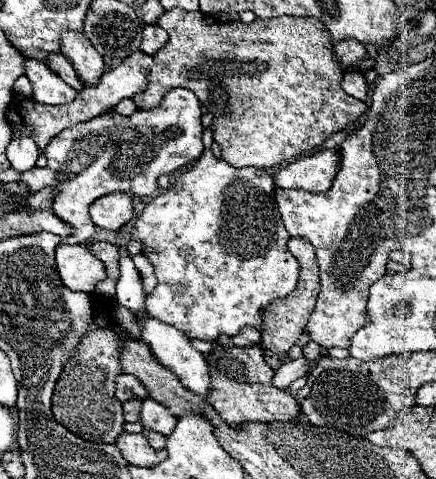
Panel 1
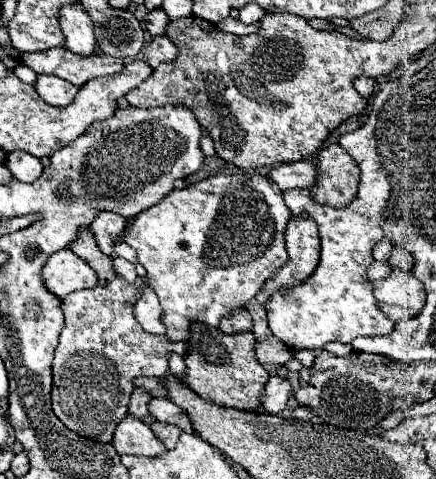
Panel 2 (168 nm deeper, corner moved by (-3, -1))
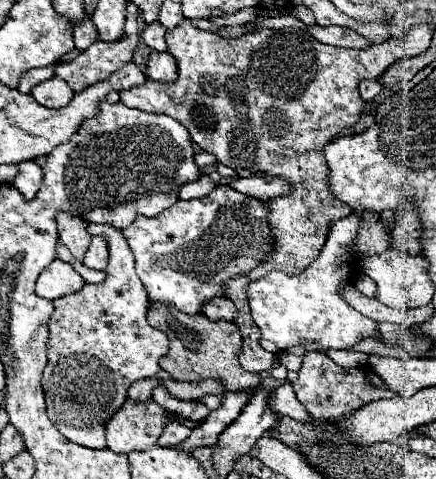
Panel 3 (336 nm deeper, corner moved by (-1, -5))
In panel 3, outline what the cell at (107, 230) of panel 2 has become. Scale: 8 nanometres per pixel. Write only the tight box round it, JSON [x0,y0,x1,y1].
[82,235,108,269]

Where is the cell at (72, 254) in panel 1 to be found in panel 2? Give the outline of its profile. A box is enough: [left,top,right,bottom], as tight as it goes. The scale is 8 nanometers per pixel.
[42,249,98,299]

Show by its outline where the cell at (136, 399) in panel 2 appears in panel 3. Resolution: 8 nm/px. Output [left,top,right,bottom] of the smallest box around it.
[128,379,160,403]

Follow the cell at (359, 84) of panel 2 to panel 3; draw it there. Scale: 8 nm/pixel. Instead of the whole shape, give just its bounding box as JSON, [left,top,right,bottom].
[360,81,382,101]

